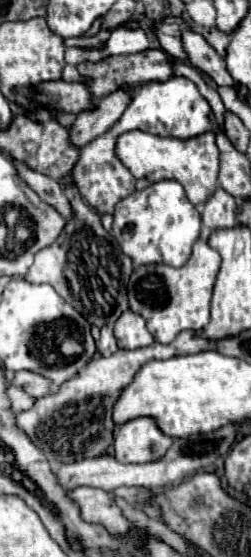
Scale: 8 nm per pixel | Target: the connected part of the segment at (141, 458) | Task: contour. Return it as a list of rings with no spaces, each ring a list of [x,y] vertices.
[[[133,418],[115,428],[115,458],[133,464],[159,460],[171,442],[173,440],[159,430],[153,418]]]

